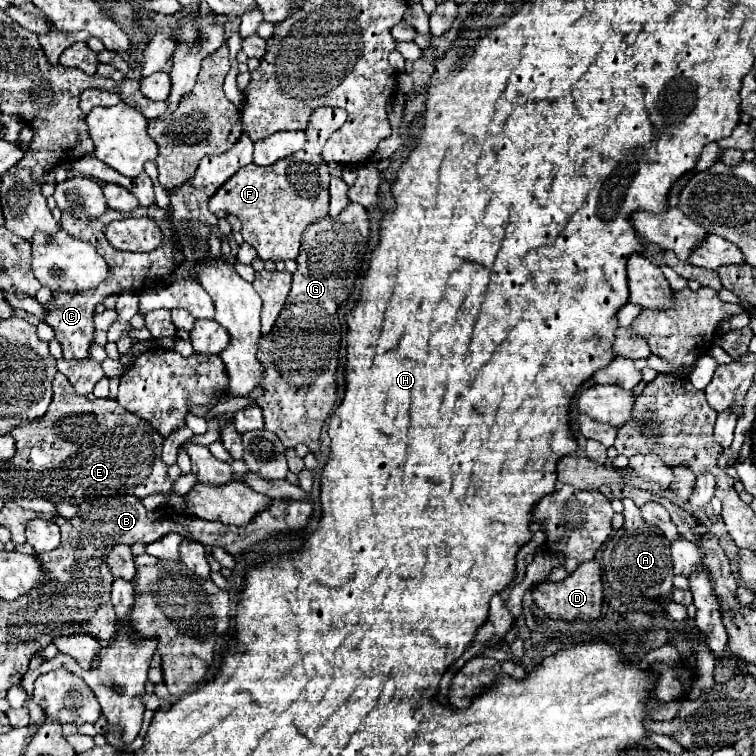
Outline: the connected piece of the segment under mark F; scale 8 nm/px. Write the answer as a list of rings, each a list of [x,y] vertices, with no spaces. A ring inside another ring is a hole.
[[[316,108],[306,128],[306,144],[300,152],[294,152],[292,156],[286,156],[272,166],[244,166],[210,198],[208,206],[212,212],[224,210],[242,222],[244,240],[256,248],[264,262],[294,260],[298,256],[304,230],[318,218],[328,216],[330,174],[328,164],[322,160],[320,152],[330,134],[342,128],[344,122],[346,112],[342,108]]]

